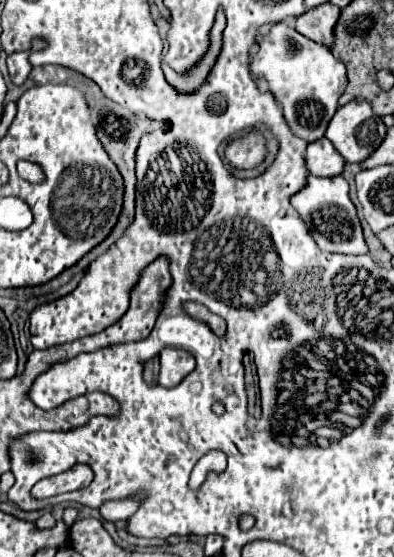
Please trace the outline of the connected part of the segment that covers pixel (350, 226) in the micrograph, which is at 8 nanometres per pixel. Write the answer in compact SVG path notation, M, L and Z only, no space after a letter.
M309 174L307 184L297 194L293 194L291 206L299 212L301 220L309 228L309 234L313 236L313 240L317 242L321 250L339 252L339 254L365 254L367 252L355 206L349 200L349 184L345 182L343 176L319 178L319 176Z

